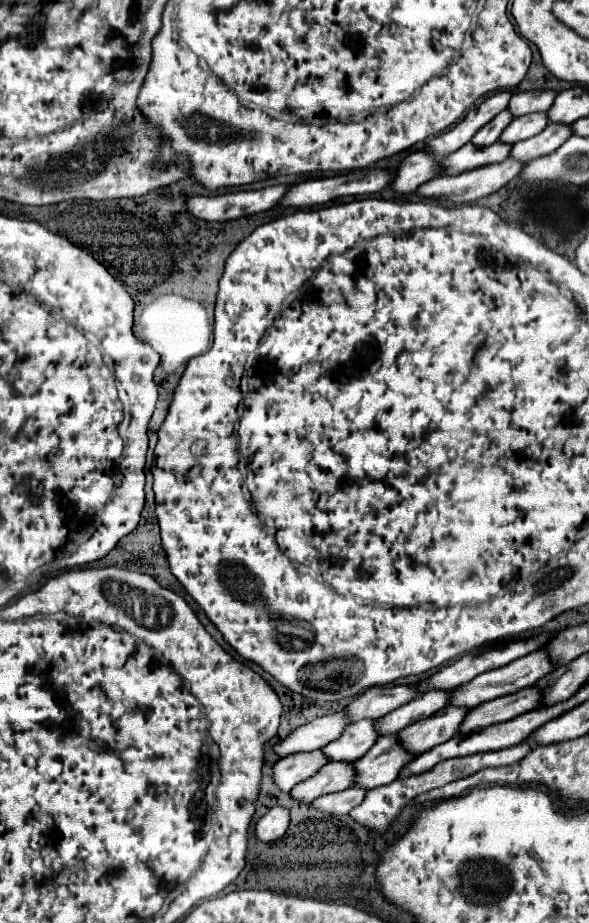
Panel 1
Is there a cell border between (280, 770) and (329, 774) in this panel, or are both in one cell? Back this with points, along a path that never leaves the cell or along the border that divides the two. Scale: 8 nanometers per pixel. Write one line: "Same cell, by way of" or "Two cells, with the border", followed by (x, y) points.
Two cells, with the border (289, 792), (298, 783), (314, 777), (324, 765), (331, 762)

